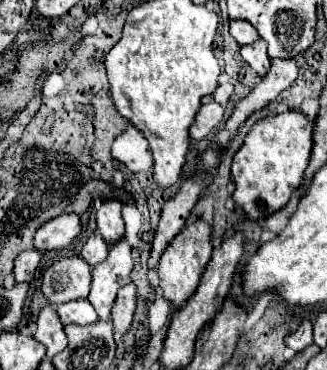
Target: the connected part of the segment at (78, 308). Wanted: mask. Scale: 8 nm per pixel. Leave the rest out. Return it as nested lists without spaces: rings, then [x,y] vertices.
[[[76,298],[76,300],[70,300],[70,302],[58,304],[56,312],[60,314],[60,320],[64,324],[76,322],[76,324],[84,324],[86,326],[86,324],[92,324],[92,322],[98,320],[94,306],[86,298]]]

